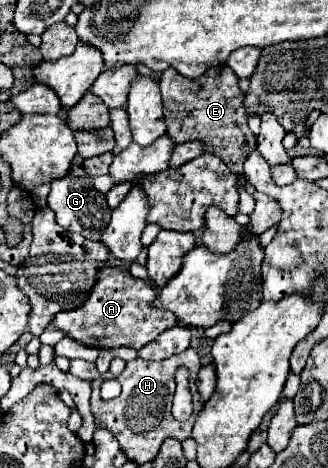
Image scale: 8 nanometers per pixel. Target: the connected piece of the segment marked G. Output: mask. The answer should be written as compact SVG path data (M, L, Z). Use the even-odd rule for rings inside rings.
M72 166L72 170L52 182L52 190L48 194L48 208L56 214L56 222L70 232L82 234L88 240L100 240L108 222L110 222L110 206L106 204L106 196L96 192L92 186L92 178L84 172L82 166Z

